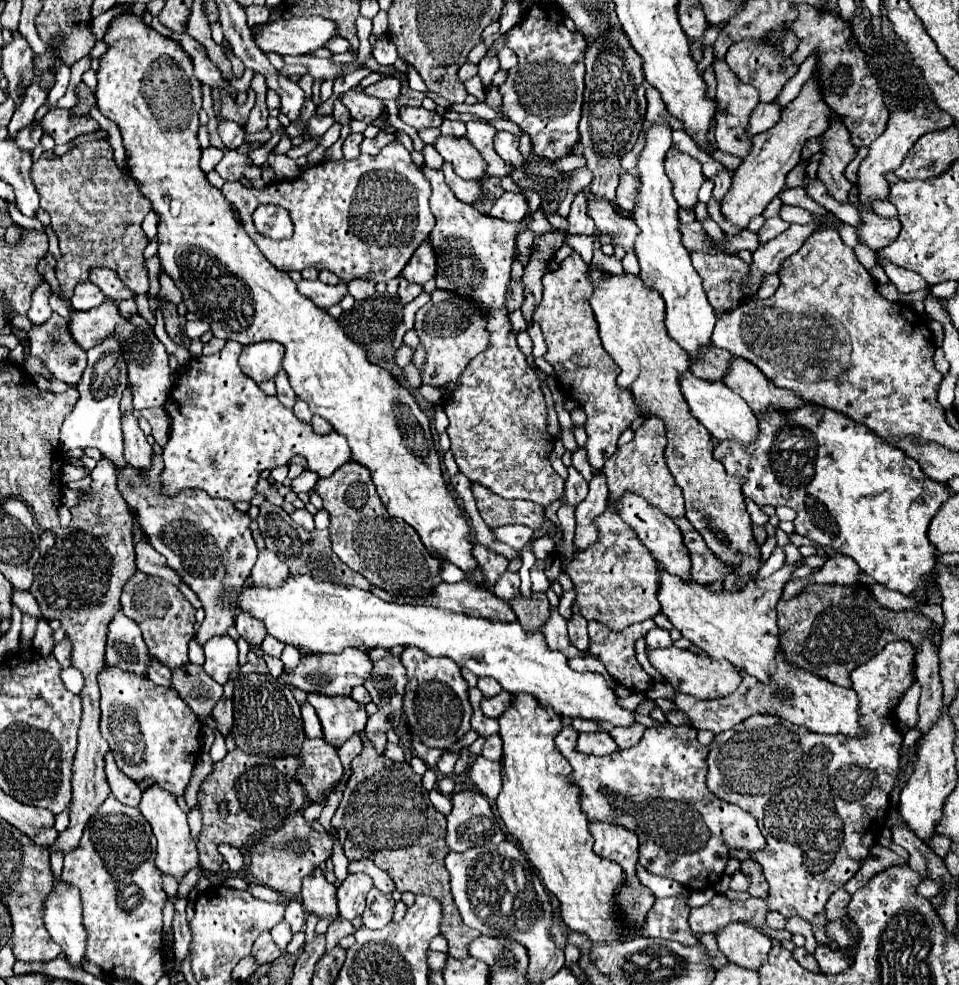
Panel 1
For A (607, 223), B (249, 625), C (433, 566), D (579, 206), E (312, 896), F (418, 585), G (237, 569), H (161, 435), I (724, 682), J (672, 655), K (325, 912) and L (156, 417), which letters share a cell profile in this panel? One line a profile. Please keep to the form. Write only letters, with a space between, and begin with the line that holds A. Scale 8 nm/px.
A
B
C F
D
E K
G
H L
I J

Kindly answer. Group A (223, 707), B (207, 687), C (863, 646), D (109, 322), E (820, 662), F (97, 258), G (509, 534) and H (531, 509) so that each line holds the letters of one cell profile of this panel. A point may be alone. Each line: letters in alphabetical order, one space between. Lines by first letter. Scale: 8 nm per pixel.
A
B
C E
D
F
G
H

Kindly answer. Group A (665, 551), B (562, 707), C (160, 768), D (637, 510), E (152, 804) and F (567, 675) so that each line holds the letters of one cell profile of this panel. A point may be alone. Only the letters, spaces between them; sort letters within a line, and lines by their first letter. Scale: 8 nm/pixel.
A D
B F
C
E

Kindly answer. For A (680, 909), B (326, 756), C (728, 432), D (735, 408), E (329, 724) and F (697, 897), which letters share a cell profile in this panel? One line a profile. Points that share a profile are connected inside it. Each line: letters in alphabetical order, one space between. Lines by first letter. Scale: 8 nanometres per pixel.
A
B
C D
E
F

